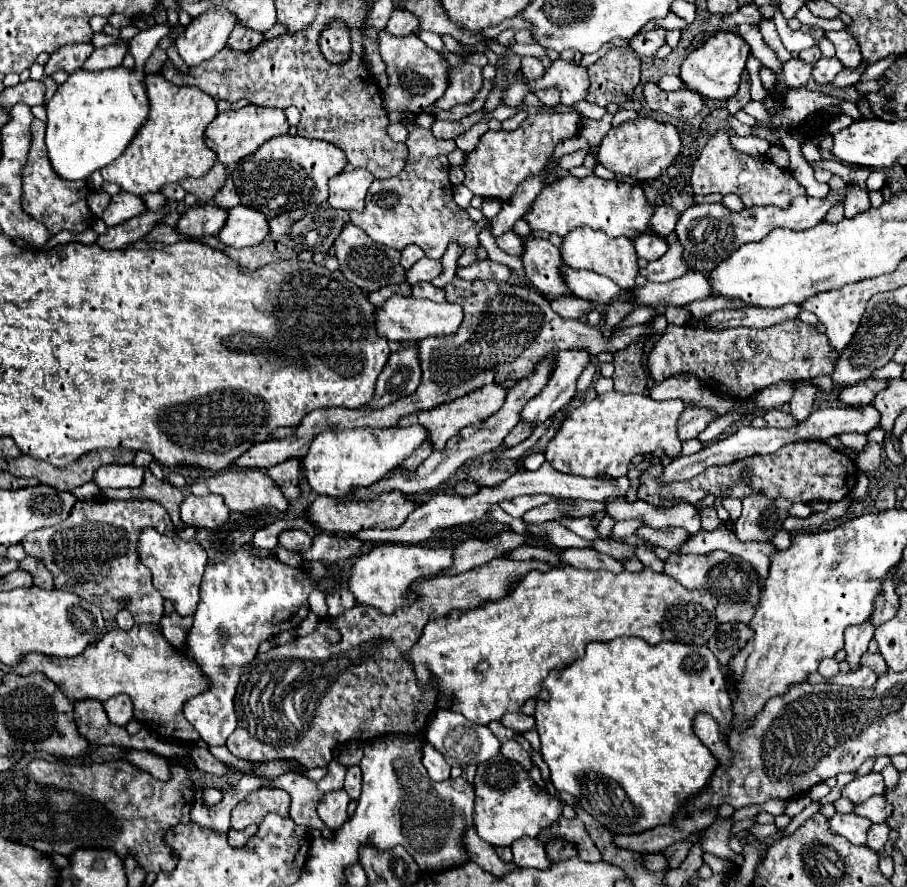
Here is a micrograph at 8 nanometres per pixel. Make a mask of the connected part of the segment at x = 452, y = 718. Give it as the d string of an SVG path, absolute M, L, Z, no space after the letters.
M437 708L433 710L435 714L429 718L429 724L427 724L427 742L431 742L443 756L445 760L451 764L451 766L469 766L469 764L477 764L477 762L483 762L491 756L495 756L499 752L499 740L491 734L491 730L487 726L479 726L479 724L473 724L469 720L465 720L465 716L461 714L455 714L451 710L443 710L443 708Z

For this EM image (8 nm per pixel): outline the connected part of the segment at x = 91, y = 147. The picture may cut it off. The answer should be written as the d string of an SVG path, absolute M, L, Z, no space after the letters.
M167 9L167 22L156 24L156 27L141 30L129 44L129 52L135 58L133 68L117 66L117 68L107 68L107 70L85 70L77 68L65 84L59 86L55 96L45 104L47 110L47 152L53 170L67 180L85 180L89 178L95 170L101 170L115 158L119 158L129 142L137 136L139 128L145 124L149 118L149 98L145 92L145 62L151 56L153 50L163 37L170 33L172 28L178 24L178 13L175 10Z

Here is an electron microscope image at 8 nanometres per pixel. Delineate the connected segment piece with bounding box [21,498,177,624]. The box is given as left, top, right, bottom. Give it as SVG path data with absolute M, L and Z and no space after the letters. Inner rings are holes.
M93 498L93 500L79 500L65 522L53 528L31 532L29 536L25 536L21 544L29 556L41 558L45 562L47 570L55 578L57 590L73 592L81 596L83 600L97 604L105 620L115 620L117 612L127 608L133 614L135 624L159 624L163 616L163 596L153 588L149 568L145 568L141 560L137 558L137 538L141 536L145 528L155 528L163 536L177 538L177 530L169 514L165 512L165 508L161 508L161 504L153 504L153 500L97 500ZM123 598L127 598L127 604L121 604Z

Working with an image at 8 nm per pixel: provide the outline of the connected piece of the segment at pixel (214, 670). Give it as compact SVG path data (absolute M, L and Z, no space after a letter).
M245 544L225 562L207 566L201 582L199 608L185 648L185 656L193 658L213 684L209 692L193 696L183 706L185 718L209 746L225 744L237 728L237 716L233 710L237 680L241 680L241 668L247 668L257 656L259 644L281 630L297 628L311 612L307 602L309 594L313 590L325 594L337 592L339 580L345 578L345 570L333 574L327 568L327 574L317 580L303 568L283 564L277 556L259 558L251 548L255 546Z

